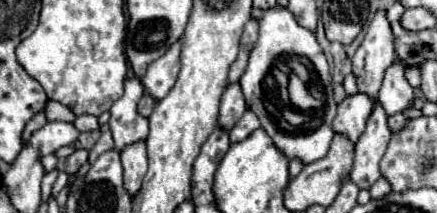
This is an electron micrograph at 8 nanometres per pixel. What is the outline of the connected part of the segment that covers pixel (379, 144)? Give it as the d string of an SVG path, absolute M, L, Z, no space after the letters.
M377 105L369 117L365 133L355 147L351 181L359 189L371 189L371 185L381 177L379 161L387 149L391 135L393 133L387 127L387 115L381 111L381 105Z

